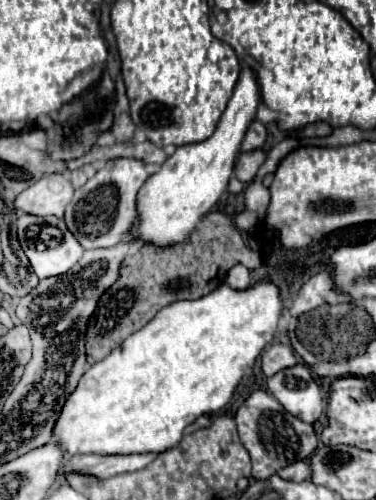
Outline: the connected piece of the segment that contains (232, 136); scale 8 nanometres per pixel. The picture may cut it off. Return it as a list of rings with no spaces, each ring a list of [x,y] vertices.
[[[243,67],[239,81],[235,85],[235,93],[217,125],[217,131],[201,141],[191,145],[181,145],[177,151],[161,165],[159,173],[153,173],[143,189],[137,195],[141,223],[135,227],[135,235],[153,245],[173,245],[175,241],[183,241],[197,225],[197,221],[219,201],[223,191],[227,189],[229,177],[235,171],[239,147],[249,125],[255,121],[257,107],[261,103],[261,91],[251,67]]]

